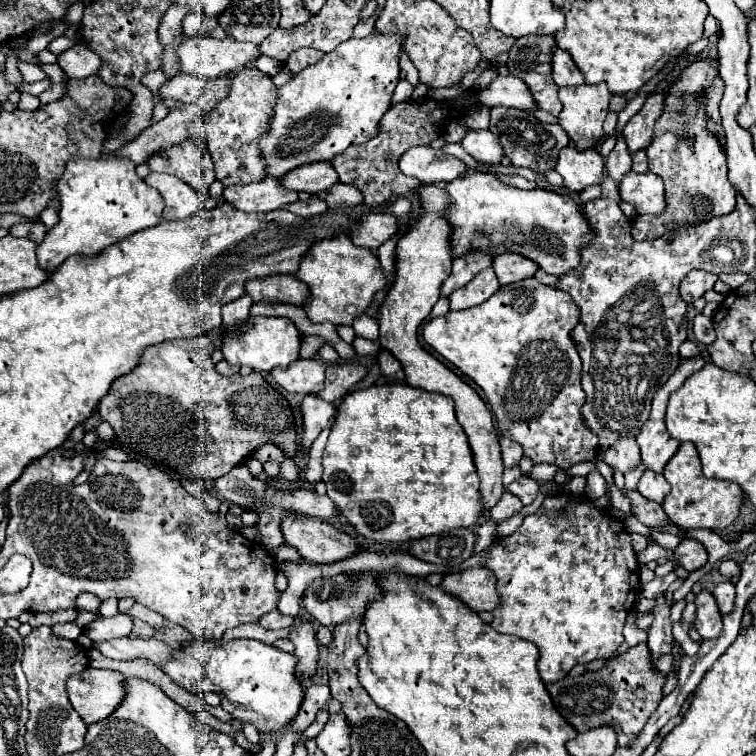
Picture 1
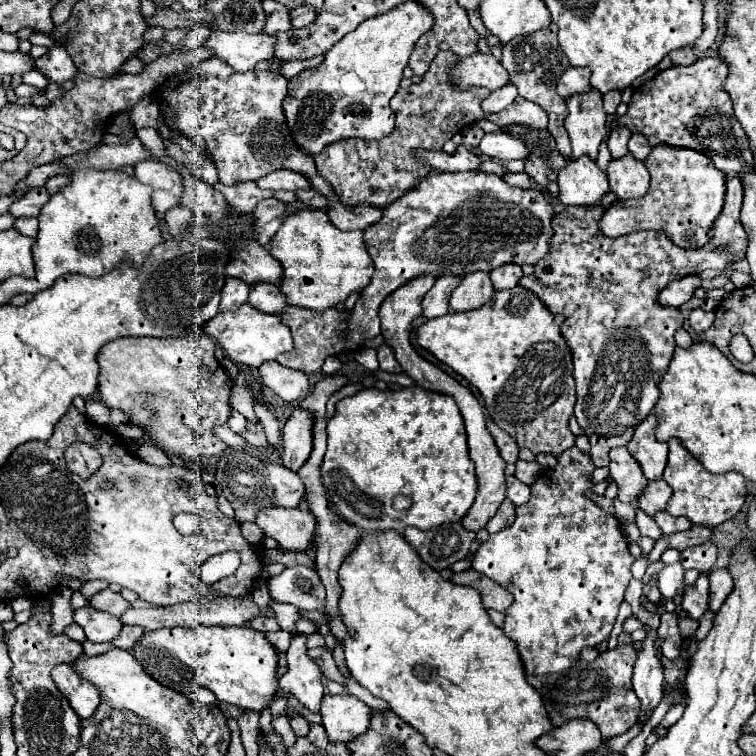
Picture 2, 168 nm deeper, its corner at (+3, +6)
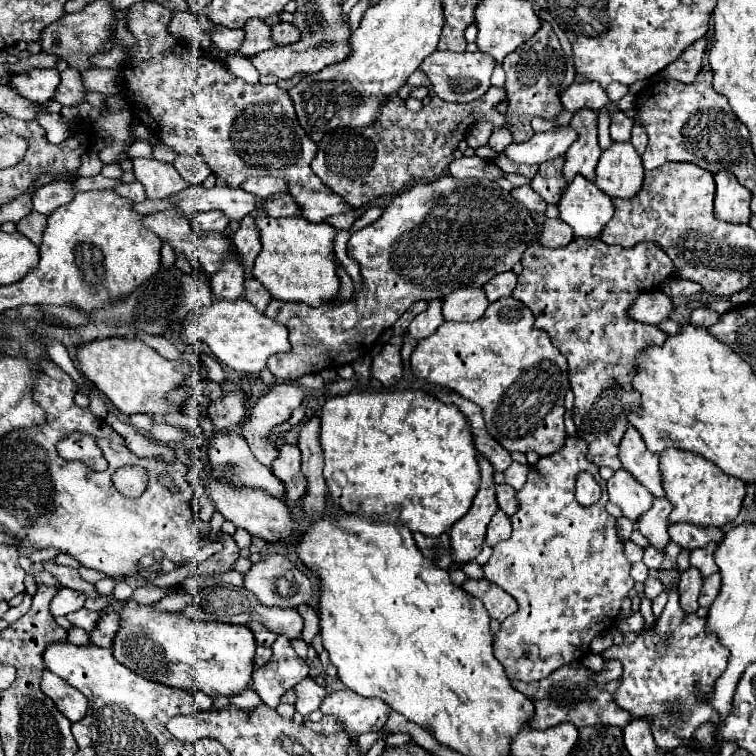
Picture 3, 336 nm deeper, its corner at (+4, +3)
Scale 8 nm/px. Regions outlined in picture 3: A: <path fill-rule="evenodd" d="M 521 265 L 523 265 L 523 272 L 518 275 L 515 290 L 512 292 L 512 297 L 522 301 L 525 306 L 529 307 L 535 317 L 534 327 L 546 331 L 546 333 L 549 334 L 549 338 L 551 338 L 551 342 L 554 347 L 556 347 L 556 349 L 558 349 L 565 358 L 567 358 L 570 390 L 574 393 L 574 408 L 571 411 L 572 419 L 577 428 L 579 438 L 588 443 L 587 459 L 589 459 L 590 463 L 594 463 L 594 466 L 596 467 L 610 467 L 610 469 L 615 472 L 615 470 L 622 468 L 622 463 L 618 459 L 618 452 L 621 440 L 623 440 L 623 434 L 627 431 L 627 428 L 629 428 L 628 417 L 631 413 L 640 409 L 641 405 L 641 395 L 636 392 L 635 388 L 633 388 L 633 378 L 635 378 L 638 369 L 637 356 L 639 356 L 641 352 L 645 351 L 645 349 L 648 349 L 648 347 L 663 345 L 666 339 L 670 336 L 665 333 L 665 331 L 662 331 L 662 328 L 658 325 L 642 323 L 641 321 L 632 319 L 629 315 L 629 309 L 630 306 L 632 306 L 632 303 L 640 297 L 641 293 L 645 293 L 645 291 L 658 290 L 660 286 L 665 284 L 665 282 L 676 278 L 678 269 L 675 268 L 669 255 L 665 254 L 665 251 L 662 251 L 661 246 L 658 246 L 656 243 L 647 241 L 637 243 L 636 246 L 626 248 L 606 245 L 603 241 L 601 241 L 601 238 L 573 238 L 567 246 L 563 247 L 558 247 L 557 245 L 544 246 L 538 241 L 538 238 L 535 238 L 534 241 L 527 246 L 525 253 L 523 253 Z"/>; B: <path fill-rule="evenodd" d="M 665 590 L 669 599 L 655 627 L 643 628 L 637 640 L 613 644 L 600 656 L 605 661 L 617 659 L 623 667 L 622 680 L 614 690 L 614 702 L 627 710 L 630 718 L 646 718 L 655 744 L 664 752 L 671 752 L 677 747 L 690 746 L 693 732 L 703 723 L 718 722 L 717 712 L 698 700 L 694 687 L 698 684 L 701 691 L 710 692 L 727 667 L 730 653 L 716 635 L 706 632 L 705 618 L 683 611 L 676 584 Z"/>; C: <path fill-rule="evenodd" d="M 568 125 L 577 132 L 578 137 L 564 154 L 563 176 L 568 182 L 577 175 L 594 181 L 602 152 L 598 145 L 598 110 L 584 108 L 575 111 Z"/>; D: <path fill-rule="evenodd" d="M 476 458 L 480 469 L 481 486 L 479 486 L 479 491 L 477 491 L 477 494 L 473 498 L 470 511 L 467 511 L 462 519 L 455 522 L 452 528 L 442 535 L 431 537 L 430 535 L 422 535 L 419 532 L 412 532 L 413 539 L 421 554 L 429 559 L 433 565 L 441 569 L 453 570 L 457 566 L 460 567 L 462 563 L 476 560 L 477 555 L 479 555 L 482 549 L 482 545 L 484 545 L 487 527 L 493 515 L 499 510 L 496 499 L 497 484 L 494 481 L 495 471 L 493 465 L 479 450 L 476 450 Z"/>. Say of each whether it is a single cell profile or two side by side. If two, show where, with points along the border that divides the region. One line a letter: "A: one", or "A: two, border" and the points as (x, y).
A: one
B: one
C: one
D: two, border (449, 531), (450, 545), (453, 551), (452, 559), (457, 565)

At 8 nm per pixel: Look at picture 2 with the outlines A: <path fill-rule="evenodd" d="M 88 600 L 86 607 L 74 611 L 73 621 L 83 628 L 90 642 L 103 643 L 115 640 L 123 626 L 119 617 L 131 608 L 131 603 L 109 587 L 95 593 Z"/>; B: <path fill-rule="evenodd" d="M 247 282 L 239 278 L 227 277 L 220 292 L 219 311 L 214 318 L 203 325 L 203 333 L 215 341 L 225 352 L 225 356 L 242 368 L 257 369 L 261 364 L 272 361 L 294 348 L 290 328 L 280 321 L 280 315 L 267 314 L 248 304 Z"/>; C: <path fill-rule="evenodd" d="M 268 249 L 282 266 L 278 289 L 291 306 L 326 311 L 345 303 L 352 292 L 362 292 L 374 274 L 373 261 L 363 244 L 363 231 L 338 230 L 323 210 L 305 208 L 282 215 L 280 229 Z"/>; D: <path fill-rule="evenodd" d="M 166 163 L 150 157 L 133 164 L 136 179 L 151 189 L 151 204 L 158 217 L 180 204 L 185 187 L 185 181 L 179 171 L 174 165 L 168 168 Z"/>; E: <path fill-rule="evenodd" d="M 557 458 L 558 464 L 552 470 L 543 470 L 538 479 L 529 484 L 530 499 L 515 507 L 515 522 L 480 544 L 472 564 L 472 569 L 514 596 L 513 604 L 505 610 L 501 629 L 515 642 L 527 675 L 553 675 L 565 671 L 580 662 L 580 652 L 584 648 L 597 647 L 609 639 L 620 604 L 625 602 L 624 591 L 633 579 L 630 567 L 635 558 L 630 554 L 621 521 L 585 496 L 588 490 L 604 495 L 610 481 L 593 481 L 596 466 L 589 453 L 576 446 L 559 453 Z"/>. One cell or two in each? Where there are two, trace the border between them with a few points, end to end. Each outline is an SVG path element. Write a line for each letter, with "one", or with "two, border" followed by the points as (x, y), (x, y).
A: two, border (88, 603), (96, 609), (107, 611), (118, 617)
B: two, border (247, 302), (242, 303), (236, 309), (219, 311)
C: one
D: one
E: one

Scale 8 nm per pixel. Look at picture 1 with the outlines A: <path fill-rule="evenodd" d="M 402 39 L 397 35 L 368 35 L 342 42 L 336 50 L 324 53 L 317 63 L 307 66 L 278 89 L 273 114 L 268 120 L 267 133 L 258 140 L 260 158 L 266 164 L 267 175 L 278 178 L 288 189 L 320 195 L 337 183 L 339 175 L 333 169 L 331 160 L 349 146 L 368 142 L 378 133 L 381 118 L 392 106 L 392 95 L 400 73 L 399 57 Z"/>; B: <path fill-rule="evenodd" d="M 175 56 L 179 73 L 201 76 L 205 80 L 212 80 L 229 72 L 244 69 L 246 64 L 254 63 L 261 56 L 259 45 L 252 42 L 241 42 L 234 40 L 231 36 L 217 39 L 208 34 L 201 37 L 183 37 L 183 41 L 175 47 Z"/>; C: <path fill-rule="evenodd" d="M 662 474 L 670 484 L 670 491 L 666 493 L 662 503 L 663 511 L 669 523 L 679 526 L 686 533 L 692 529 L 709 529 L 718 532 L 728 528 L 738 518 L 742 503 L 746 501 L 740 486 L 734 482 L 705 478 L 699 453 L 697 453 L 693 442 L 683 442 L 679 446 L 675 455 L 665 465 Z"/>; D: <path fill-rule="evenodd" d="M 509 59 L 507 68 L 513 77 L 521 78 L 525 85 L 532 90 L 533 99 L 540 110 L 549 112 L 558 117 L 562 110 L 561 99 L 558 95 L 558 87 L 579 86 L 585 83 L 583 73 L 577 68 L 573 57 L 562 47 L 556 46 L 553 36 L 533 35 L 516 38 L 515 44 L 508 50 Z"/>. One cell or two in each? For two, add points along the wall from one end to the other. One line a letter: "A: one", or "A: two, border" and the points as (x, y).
A: two, border (330, 161), (321, 160), (304, 163), (278, 178)
B: one
C: one
D: two, border (555, 44), (551, 48), (549, 60), (551, 64), (551, 77), (557, 87)

